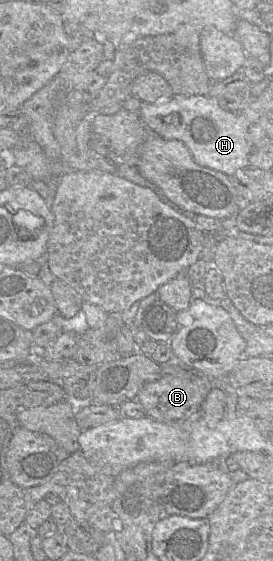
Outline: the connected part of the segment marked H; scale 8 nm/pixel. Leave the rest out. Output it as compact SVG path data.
M209 93L177 95L173 100L155 100L150 109L140 109L139 119L149 134L183 142L200 166L227 176L233 176L249 166L248 120L242 111L229 111L221 107Z

